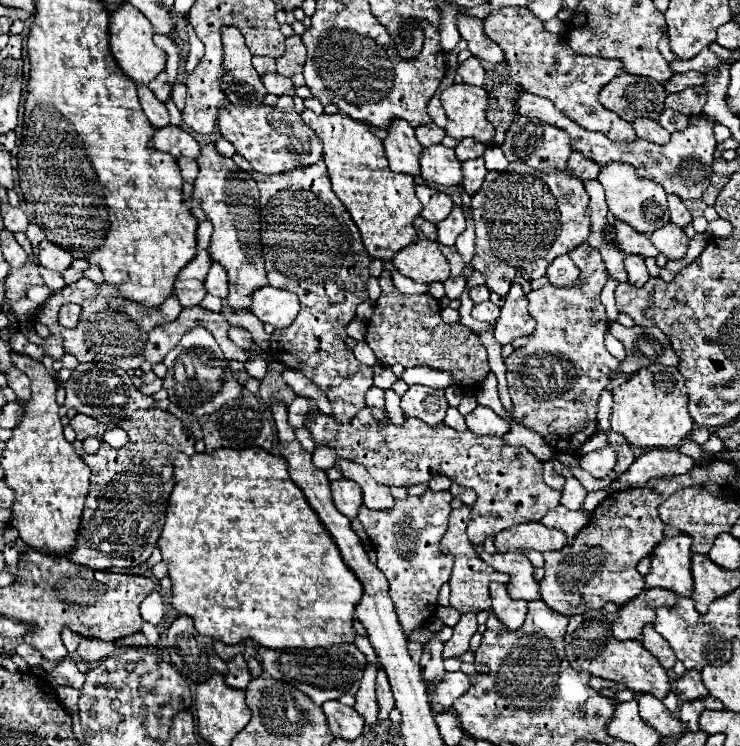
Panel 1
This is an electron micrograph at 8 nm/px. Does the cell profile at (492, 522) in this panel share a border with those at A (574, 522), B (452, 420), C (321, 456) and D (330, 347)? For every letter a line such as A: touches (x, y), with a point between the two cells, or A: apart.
A: touches (549, 511)
B: touches (453, 427)
C: touches (330, 448)
D: touches (350, 419)

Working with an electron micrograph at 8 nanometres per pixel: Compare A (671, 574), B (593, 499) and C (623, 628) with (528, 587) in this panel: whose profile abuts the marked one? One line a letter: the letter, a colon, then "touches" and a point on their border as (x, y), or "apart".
A: apart
B: apart
C: apart

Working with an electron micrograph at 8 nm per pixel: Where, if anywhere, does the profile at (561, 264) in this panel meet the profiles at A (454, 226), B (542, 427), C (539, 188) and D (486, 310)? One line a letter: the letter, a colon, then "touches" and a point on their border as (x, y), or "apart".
A: apart
B: touches (573, 282)
C: touches (553, 260)
D: apart

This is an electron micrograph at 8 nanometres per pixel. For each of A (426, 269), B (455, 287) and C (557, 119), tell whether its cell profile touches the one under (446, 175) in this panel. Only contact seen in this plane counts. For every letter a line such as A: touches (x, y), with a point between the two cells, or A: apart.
A: apart
B: apart
C: apart

